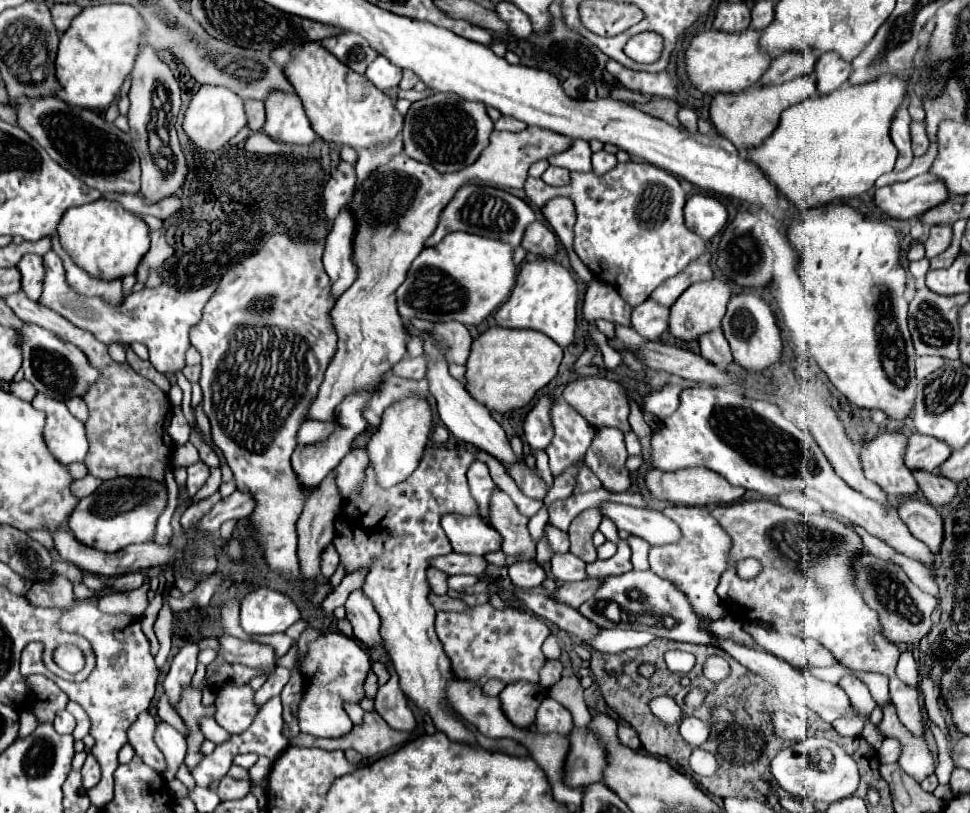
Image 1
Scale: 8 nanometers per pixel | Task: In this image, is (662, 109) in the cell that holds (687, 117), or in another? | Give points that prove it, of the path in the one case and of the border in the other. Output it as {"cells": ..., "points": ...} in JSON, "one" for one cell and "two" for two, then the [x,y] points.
{"cells":"two","points":[[680,127],[680,122],[677,118],[677,114],[680,110],[681,105]]}

